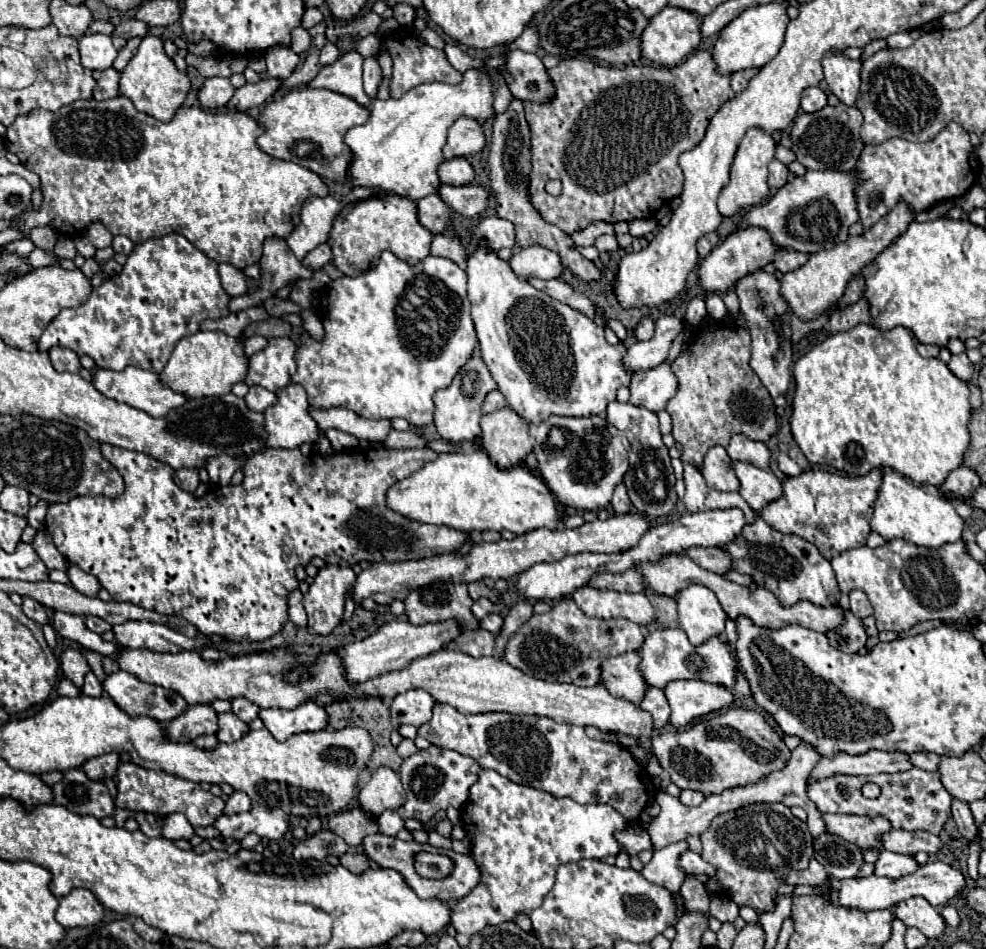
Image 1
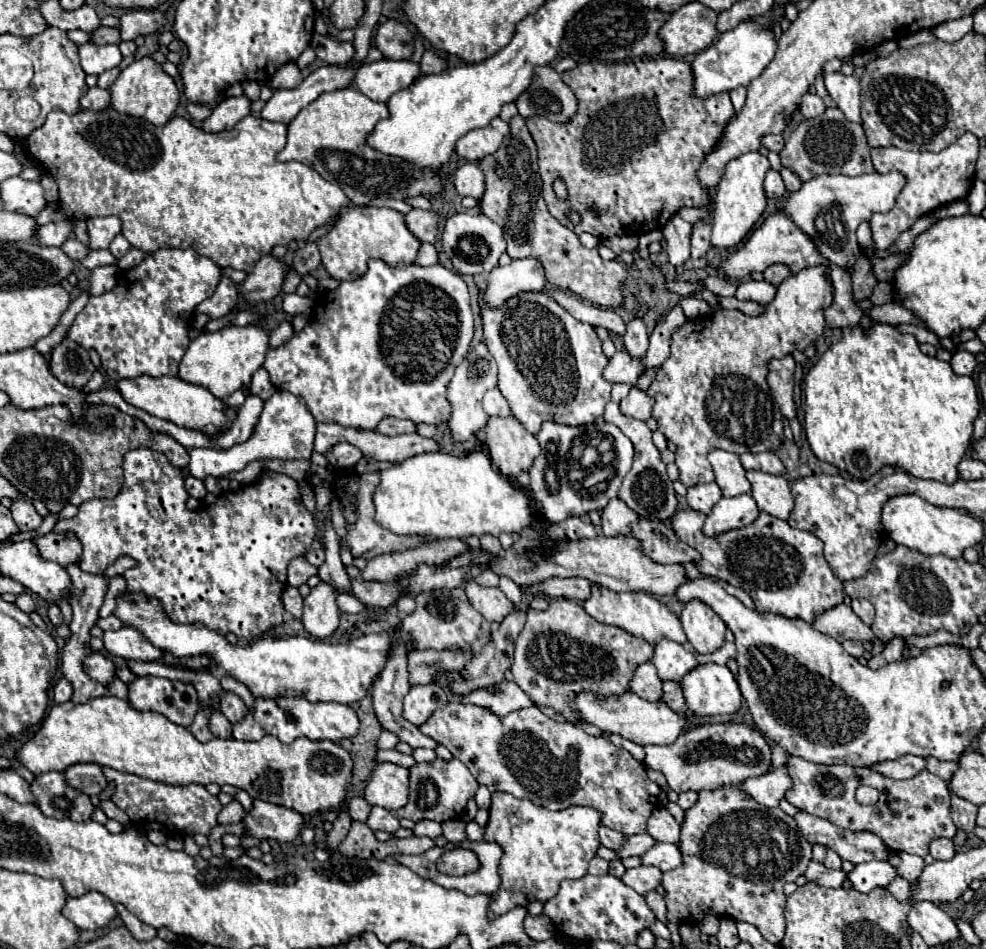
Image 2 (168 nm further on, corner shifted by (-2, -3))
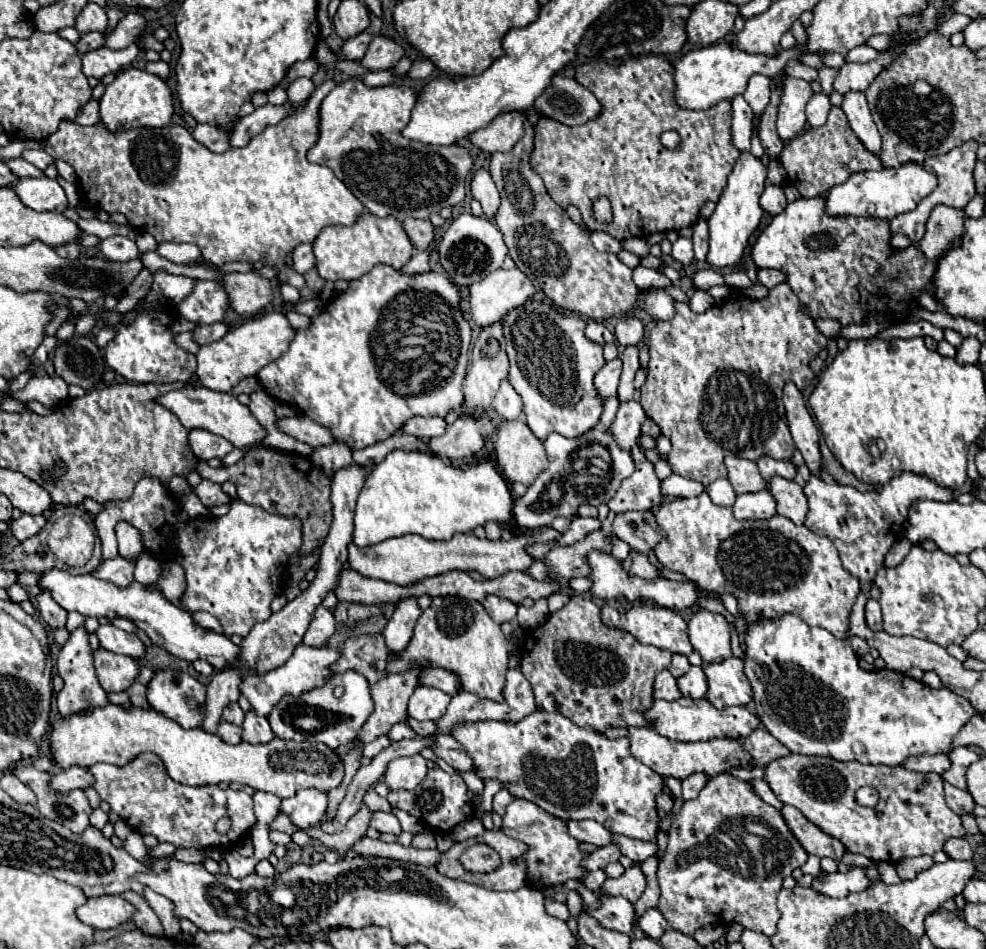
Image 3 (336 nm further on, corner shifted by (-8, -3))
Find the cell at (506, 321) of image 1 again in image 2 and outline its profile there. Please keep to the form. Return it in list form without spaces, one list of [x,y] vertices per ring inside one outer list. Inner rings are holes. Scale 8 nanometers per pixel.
[[[521,293],[511,297],[501,309],[481,309],[485,343],[499,365],[499,391],[509,401],[513,417],[533,435],[541,429],[543,421],[555,421],[561,425],[589,425],[603,415],[605,405],[611,401],[611,383],[603,379],[601,371],[607,365],[607,357],[601,351],[601,339],[593,327],[571,317],[557,301],[547,293]]]

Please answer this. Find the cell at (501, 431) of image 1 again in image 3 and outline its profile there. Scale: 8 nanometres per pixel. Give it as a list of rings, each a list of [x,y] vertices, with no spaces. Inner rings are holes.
[[[505,419],[497,425],[495,457],[499,471],[503,471],[509,481],[523,485],[531,485],[547,465],[543,443],[523,419]]]

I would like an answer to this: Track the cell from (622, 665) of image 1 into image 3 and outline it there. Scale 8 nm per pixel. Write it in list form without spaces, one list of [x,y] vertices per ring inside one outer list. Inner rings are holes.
[[[663,669],[655,677],[653,695],[655,695],[655,699],[665,699],[665,701],[675,701],[677,697],[681,697],[681,693],[677,689],[677,681],[675,681],[675,677],[667,669]]]

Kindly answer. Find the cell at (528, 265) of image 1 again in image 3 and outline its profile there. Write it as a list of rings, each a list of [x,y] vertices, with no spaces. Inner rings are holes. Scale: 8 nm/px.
[[[517,267],[497,269],[469,287],[471,317],[481,327],[497,323],[505,313],[521,307],[533,295],[535,285],[523,271]]]

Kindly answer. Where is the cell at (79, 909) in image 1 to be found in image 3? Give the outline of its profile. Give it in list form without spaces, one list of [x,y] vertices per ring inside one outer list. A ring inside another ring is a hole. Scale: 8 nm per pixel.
[[[105,895],[87,899],[87,903],[77,907],[77,917],[93,929],[115,929],[117,925],[129,921],[133,911],[133,905],[123,897]]]

